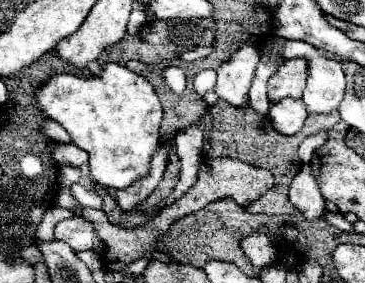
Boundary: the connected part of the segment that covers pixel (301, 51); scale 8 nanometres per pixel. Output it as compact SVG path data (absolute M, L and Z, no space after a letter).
M301 40L285 42L283 56L287 60L307 60L309 78L303 92L303 102L309 114L327 114L339 108L345 94L345 74L341 62L337 62L335 58L327 58L315 46Z

